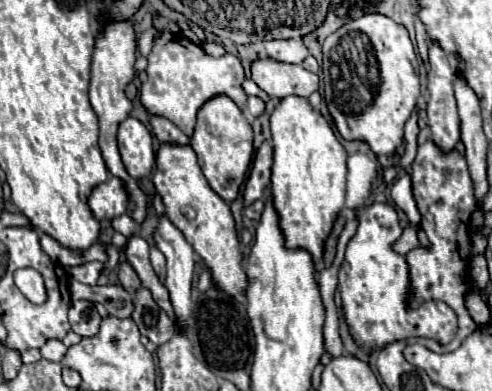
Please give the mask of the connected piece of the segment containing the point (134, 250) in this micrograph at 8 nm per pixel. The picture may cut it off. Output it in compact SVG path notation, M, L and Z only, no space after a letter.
M132 235L124 247L124 255L128 259L128 263L134 267L134 271L138 273L142 285L146 289L152 291L154 295L154 301L168 313L170 319L176 319L174 317L174 311L172 311L172 303L170 303L170 297L168 297L168 291L166 287L160 283L160 279L156 277L152 265L150 265L150 251L148 251L148 243L140 237L140 235Z

